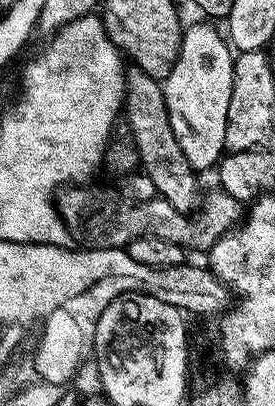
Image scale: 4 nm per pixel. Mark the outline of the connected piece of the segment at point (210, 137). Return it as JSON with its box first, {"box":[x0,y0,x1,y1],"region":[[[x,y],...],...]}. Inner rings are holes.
{"box":[163,25,234,171],"region":[[[193,25],[190,29],[188,26],[181,34],[181,50],[175,59],[175,67],[171,67],[169,76],[163,82],[171,131],[175,131],[175,139],[179,139],[179,147],[183,147],[183,155],[187,155],[187,163],[191,163],[191,167],[198,171],[212,170],[226,152],[227,107],[231,103],[234,56],[234,50],[222,30],[220,33],[209,25]]]}

